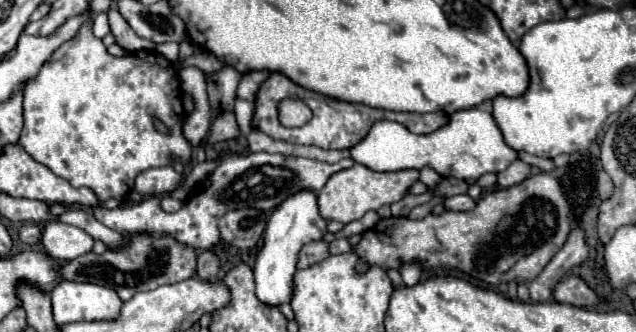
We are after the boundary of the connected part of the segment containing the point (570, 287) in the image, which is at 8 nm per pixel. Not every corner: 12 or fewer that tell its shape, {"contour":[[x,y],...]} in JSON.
{"contour":[[576,276],[558,282],[554,298],[572,306],[592,306],[596,294]]}

